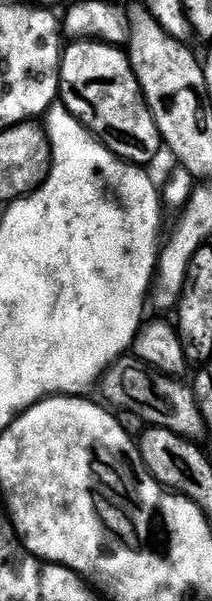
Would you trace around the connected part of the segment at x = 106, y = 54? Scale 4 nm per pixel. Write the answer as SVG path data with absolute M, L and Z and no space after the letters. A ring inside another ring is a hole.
M71 42L69 46L61 56L61 102L121 160L150 165L164 144L127 54L103 42Z

